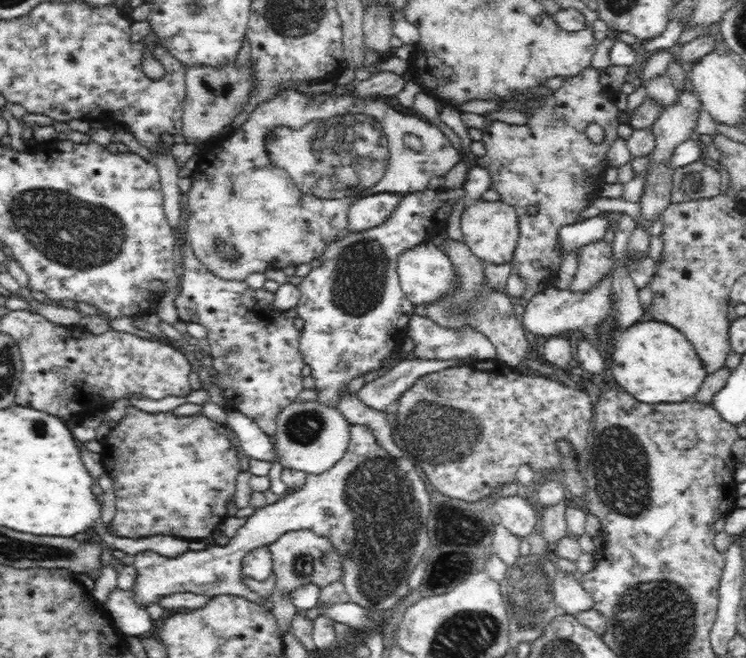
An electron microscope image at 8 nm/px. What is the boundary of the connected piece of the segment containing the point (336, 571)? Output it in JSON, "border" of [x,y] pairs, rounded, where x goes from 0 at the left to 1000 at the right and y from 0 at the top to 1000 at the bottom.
{"border":[[[402,805],[382,809],[370,824],[361,830],[365,845],[366,868],[370,872],[369,895],[363,903],[365,935],[373,948],[375,964],[390,957],[390,947],[398,933],[398,924],[391,919],[390,904],[397,894],[409,888],[422,888],[429,894],[442,886],[456,883],[460,875],[457,850],[452,843],[442,819],[424,813],[420,807]]]}

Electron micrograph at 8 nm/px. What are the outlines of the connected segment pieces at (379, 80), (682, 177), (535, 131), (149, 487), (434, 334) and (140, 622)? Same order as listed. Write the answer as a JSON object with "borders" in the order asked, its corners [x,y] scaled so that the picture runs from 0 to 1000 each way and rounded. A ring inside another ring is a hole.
{"borders":[[[[509,109],[500,112],[493,122],[477,125],[472,138],[477,141],[477,152],[499,150],[500,146],[528,146],[534,143],[544,131],[542,116],[528,109]]],[[[944,243],[926,246],[905,257],[899,307],[953,302],[965,295],[968,280],[966,263],[958,252],[953,254]]],[[[779,112],[773,116],[759,117],[759,122],[756,122],[753,131],[751,131],[748,137],[744,137],[743,143],[740,143],[737,149],[732,149],[732,152],[727,155],[727,161],[724,161],[724,164],[718,164],[718,167],[713,170],[713,176],[708,179],[708,188],[705,188],[705,191],[686,191],[686,188],[681,188],[678,185],[661,184],[661,187],[647,195],[646,207],[649,210],[646,210],[645,217],[649,219],[651,231],[650,237],[639,240],[639,252],[650,255],[658,264],[658,286],[666,289],[670,293],[673,307],[690,315],[696,334],[697,356],[686,400],[690,412],[697,419],[700,419],[700,422],[702,422],[702,427],[705,427],[705,433],[708,433],[708,438],[705,438],[705,442],[702,442],[702,447],[700,447],[700,450],[690,453],[693,462],[704,467],[708,460],[712,459],[714,450],[718,450],[718,447],[724,444],[732,442],[743,433],[748,409],[751,407],[751,401],[753,398],[753,392],[759,388],[759,383],[755,383],[755,377],[752,377],[752,371],[749,371],[751,348],[755,343],[769,340],[779,334],[777,324],[783,319],[783,316],[788,316],[788,313],[792,312],[796,298],[802,295],[802,289],[804,289],[808,280],[807,271],[815,252],[815,228],[818,226],[819,219],[823,217],[827,211],[830,211],[828,202],[826,202],[826,195],[828,195],[830,190],[828,170],[828,163],[820,158],[820,152],[815,152],[812,140],[810,140],[810,137],[807,137],[807,134],[802,131],[802,116],[782,116]],[[790,188],[802,188],[802,191],[807,193],[811,210],[806,219],[796,219],[796,216],[794,216],[787,207],[786,193]],[[713,312],[720,313],[720,319],[716,325],[708,324],[708,315]]],[[[172,619],[169,632],[157,641],[135,676],[139,717],[150,728],[155,751],[155,784],[146,807],[161,818],[185,821],[220,813],[276,821],[304,787],[306,771],[314,769],[316,723],[323,716],[316,679],[306,667],[302,649],[271,629],[243,632],[229,625],[193,626]]],[[[552,477],[546,495],[544,512],[552,515],[552,521],[555,521],[555,529],[551,532],[555,541],[554,546],[603,547],[638,541],[641,547],[650,549],[666,541],[664,526],[637,495],[621,494],[614,495],[614,498],[601,498],[599,495],[584,492],[574,482]]],[[[151,895],[137,921],[146,930],[149,942],[164,964],[188,968],[201,960],[204,941],[197,927],[182,918],[178,907],[177,895]]]]}

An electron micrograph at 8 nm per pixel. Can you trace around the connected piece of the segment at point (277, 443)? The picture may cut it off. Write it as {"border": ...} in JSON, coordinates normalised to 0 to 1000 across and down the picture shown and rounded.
{"border":[[[397,608],[371,632],[371,649],[365,664],[373,702],[413,722],[432,720],[445,711],[465,685],[471,644],[450,619],[432,617],[428,608]]]}

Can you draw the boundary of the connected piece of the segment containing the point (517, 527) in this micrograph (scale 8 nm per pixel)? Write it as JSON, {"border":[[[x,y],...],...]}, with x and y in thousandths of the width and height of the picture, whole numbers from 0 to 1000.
{"border":[[[696,754],[672,755],[661,766],[664,780],[670,783],[672,796],[697,819],[718,809],[721,775],[712,761]]]}

